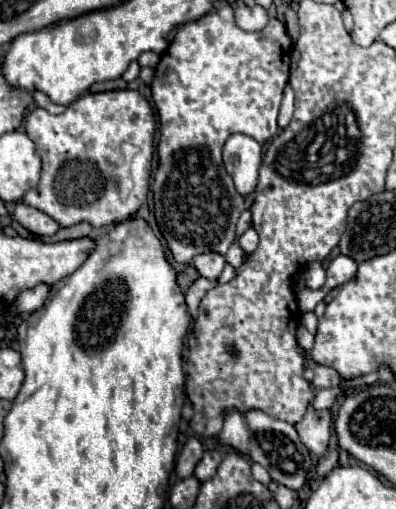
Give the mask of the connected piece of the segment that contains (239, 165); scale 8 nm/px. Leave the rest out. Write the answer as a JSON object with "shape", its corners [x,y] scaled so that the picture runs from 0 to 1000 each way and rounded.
{"shape":[[[588,263],[563,287],[563,318],[609,385],[629,385],[649,365],[664,291],[624,263]]]}

